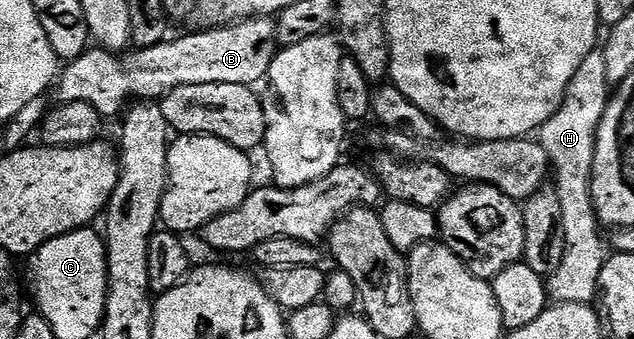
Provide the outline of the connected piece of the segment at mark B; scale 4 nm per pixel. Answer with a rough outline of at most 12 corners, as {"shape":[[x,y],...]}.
{"shape":[[271,18],[71,60],[60,103],[101,117],[186,85],[246,85],[276,56]]}

